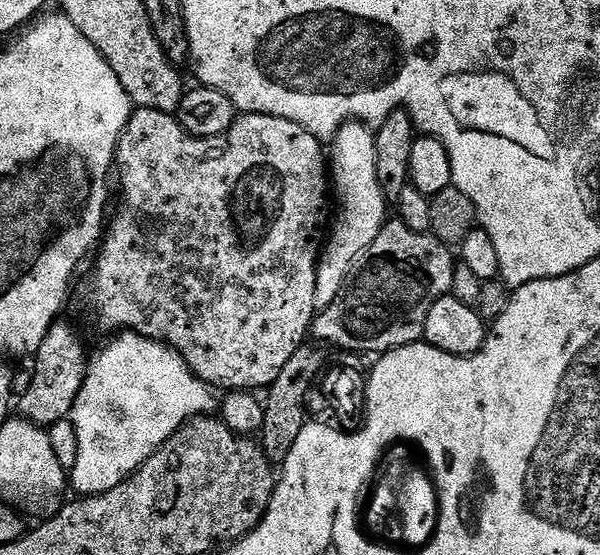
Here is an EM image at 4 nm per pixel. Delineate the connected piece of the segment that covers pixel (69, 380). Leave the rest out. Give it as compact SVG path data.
M55 323L47 331L43 343L32 358L33 378L27 395L19 402L20 416L32 425L48 427L66 420L73 412L73 404L85 382L87 353L81 337L69 325Z

